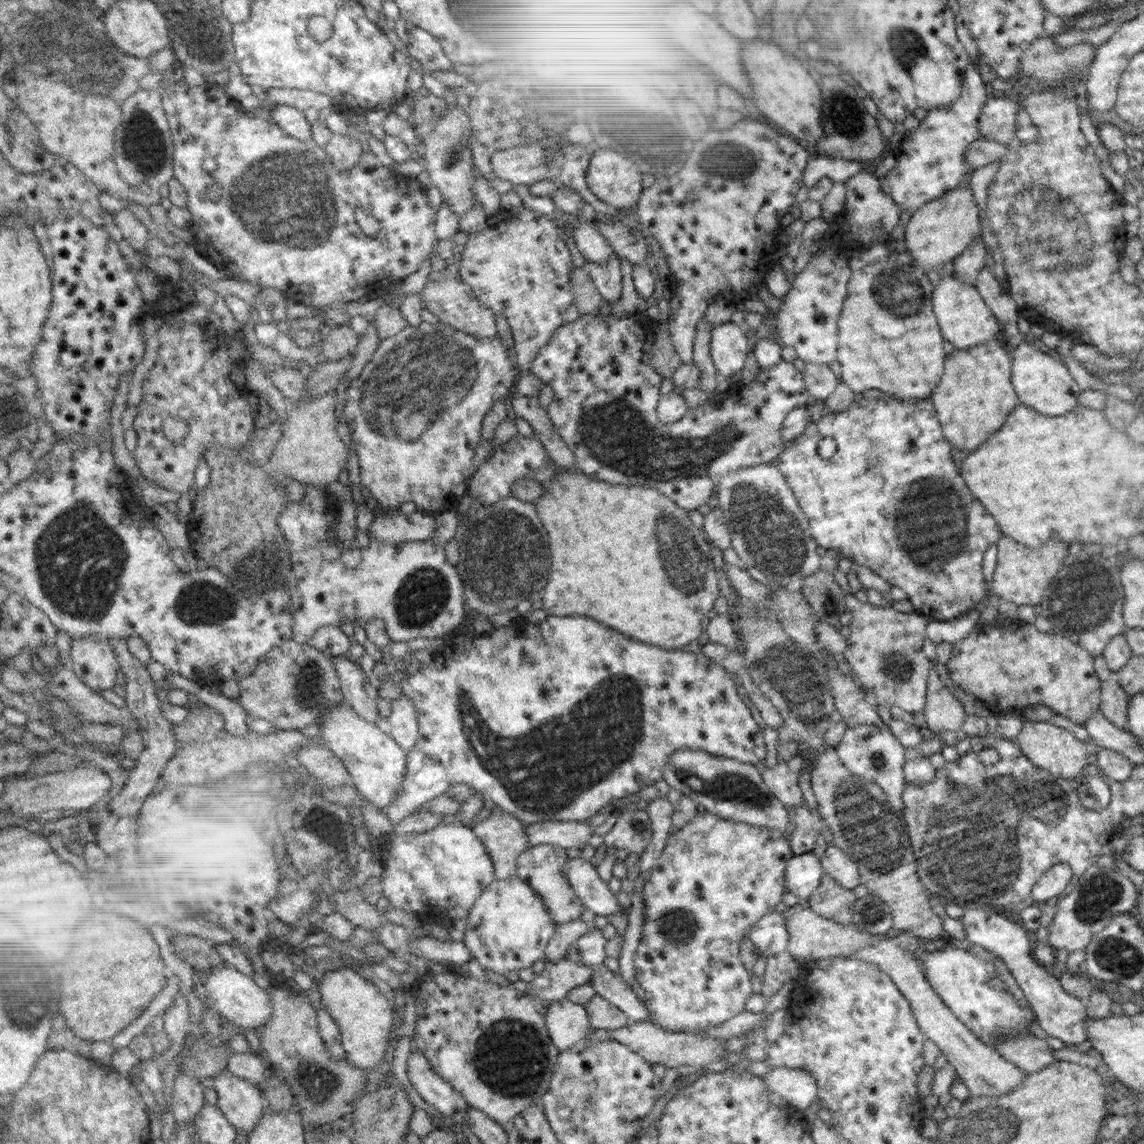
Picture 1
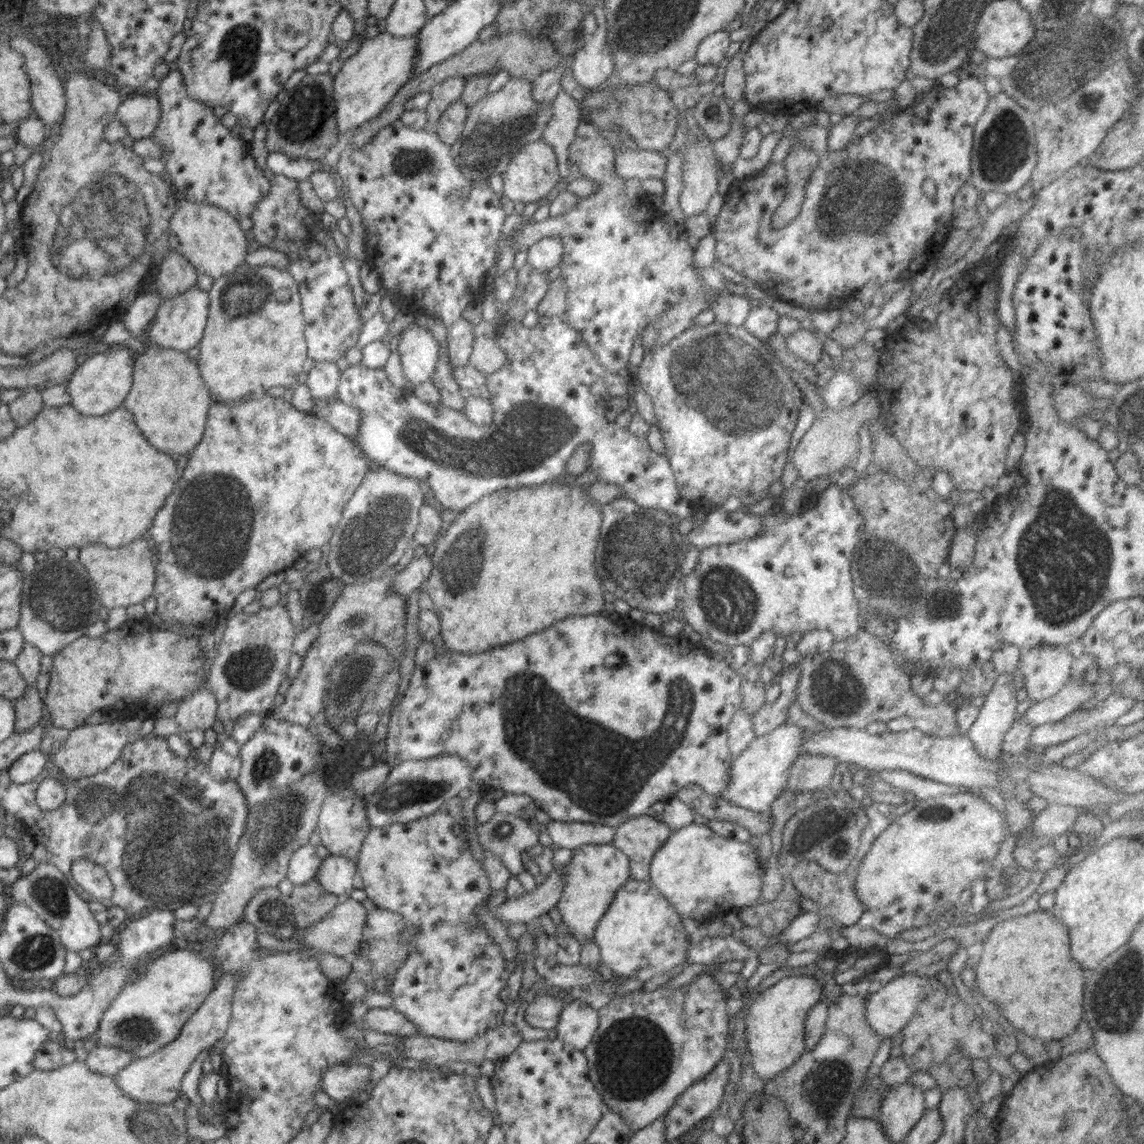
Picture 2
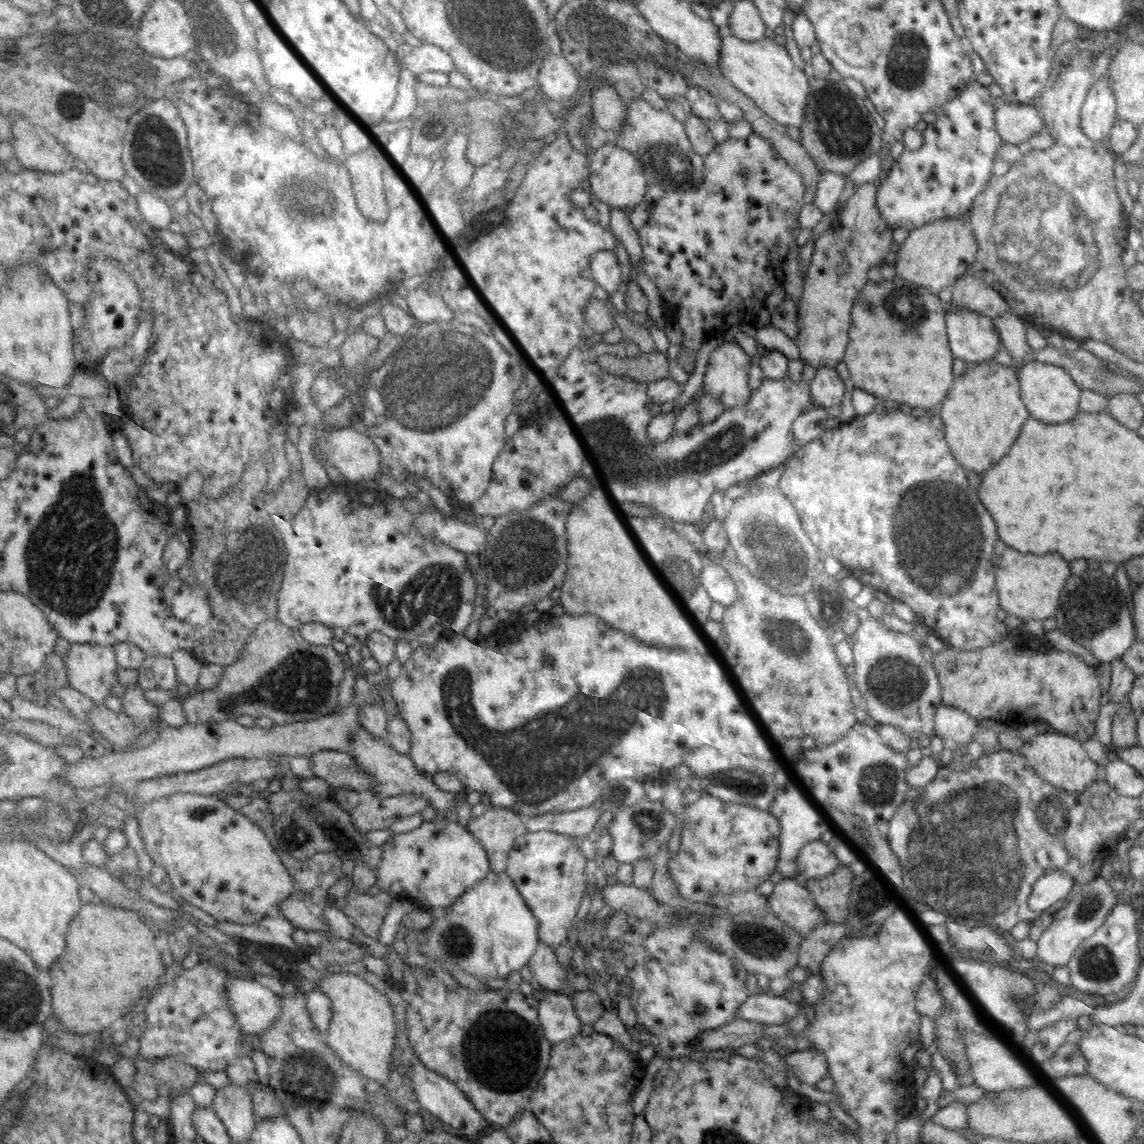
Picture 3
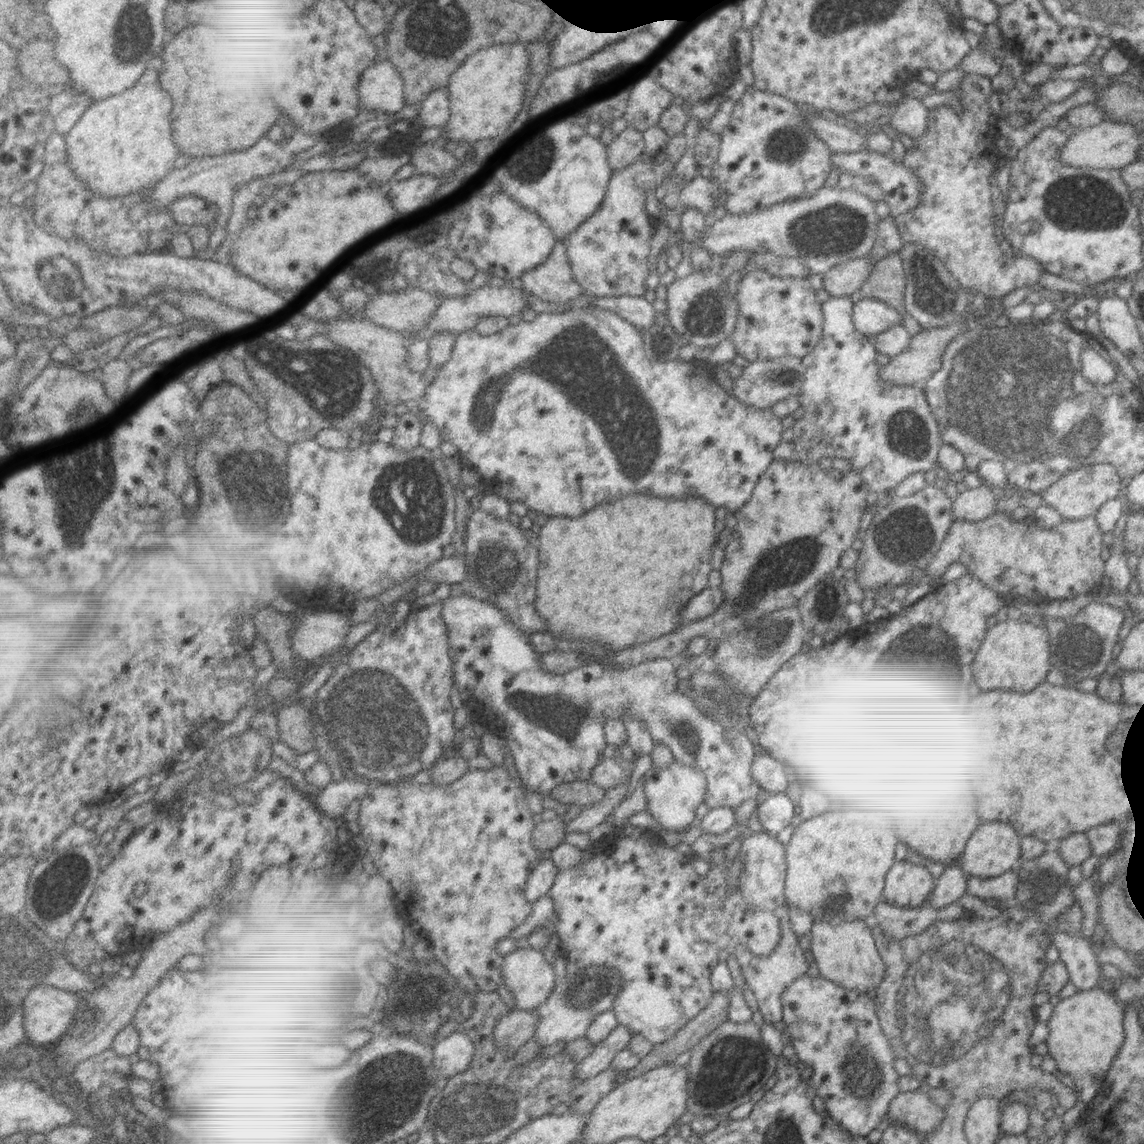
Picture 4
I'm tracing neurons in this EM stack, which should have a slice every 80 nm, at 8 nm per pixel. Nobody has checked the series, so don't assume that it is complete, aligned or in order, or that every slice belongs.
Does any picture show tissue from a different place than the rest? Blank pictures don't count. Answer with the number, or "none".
none

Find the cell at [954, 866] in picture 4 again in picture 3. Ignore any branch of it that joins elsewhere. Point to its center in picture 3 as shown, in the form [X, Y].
[1011, 332]

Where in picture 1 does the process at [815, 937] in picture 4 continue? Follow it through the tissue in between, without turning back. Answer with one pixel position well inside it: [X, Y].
[936, 234]

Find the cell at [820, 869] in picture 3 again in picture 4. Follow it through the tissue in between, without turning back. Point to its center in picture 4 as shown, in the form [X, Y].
[871, 316]

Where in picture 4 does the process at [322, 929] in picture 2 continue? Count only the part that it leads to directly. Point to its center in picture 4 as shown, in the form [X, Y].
[847, 279]

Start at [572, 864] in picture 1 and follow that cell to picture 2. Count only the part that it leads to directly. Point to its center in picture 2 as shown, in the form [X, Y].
[529, 909]

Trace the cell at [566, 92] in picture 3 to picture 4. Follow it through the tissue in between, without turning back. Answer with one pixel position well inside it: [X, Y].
[452, 1055]

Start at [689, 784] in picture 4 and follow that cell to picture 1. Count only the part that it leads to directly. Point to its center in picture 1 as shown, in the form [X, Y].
[728, 345]

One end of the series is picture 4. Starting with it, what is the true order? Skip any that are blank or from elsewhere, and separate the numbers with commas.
4, 3, 2, 1

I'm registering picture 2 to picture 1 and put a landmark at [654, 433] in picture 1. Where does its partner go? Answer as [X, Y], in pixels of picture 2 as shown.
[489, 433]

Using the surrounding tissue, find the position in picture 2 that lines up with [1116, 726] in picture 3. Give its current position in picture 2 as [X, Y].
[34, 717]

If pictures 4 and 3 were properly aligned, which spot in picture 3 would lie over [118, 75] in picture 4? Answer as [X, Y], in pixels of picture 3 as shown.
[9, 966]

